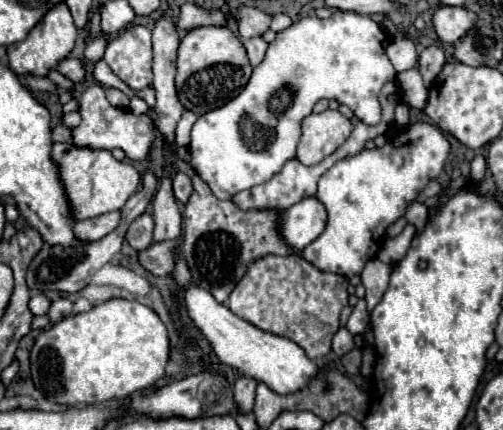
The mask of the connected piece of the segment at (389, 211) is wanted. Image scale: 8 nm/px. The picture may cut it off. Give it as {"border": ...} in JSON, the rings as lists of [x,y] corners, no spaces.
{"border":[[[416,121],[386,141],[384,147],[362,149],[358,155],[334,163],[320,177],[316,193],[328,211],[328,225],[322,235],[304,249],[302,257],[322,271],[346,275],[348,279],[358,275],[378,253],[386,229],[404,217],[408,205],[432,179],[438,179],[448,153],[450,143],[440,127]]]}

